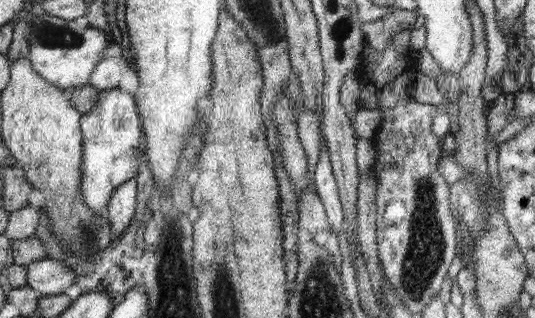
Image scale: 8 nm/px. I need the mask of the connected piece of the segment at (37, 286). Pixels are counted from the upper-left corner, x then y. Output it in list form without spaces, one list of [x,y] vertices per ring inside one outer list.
[[[46,258],[26,267],[27,285],[38,295],[58,295],[74,284],[76,273],[62,261]]]

